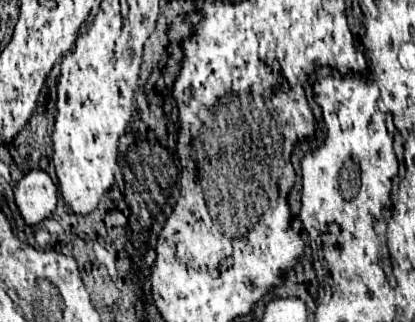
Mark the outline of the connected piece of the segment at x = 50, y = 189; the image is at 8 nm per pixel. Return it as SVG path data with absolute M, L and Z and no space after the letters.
M42 169L28 171L16 185L16 205L28 225L38 225L52 215L58 201L58 189Z

